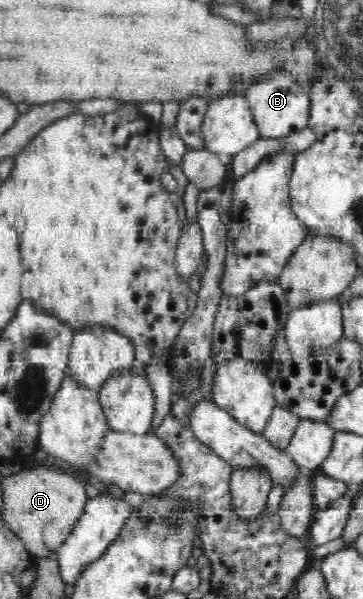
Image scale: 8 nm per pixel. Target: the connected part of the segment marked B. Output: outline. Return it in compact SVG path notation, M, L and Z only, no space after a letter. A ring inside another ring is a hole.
M278 72L256 80L244 94L252 111L260 138L277 139L307 127L311 116L311 96L307 88L298 84L291 72Z

